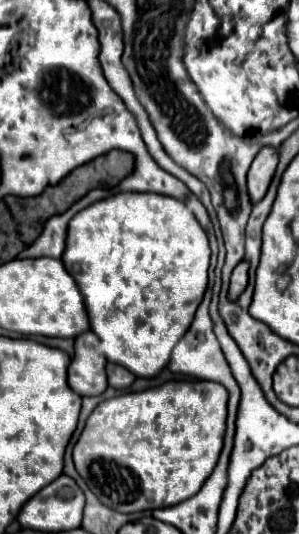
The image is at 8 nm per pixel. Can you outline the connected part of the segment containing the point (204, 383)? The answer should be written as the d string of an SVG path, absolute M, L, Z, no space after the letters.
M170 380L156 388L108 398L100 402L86 420L72 450L74 466L96 498L116 512L174 506L194 496L216 466L226 430L226 402L228 392L224 386L210 380Z

